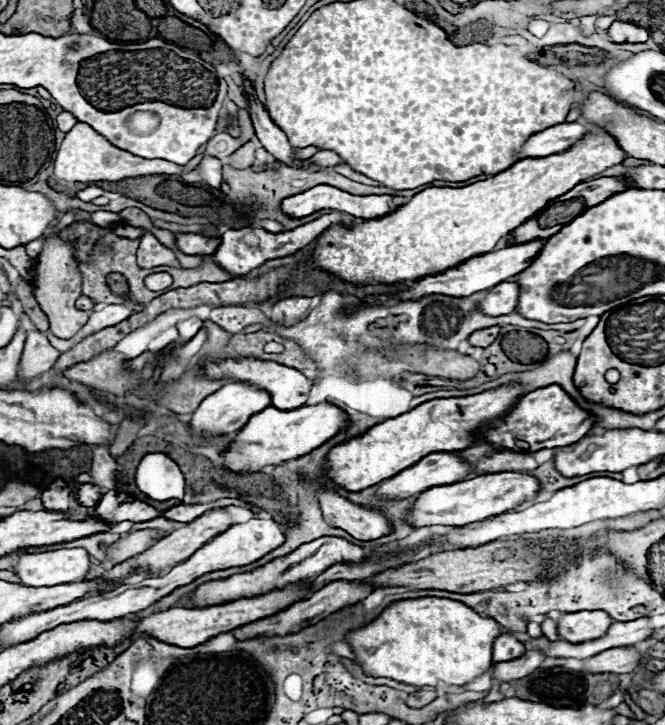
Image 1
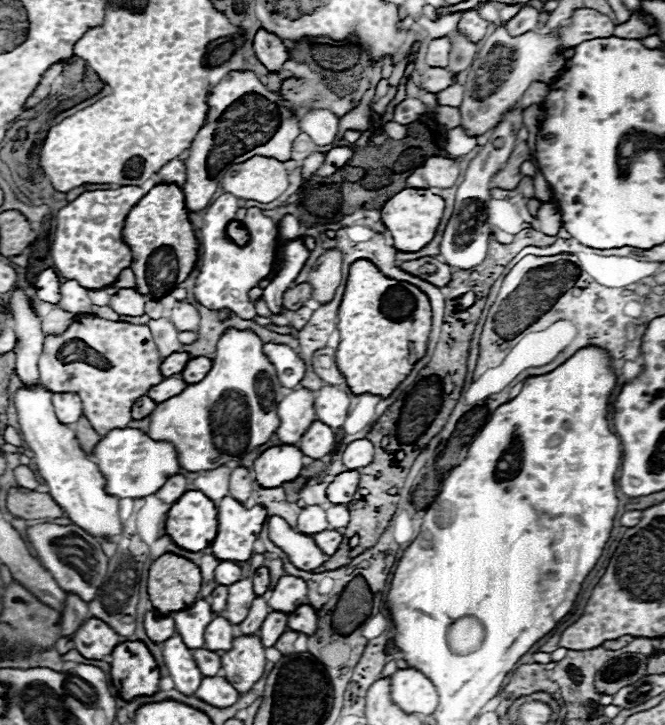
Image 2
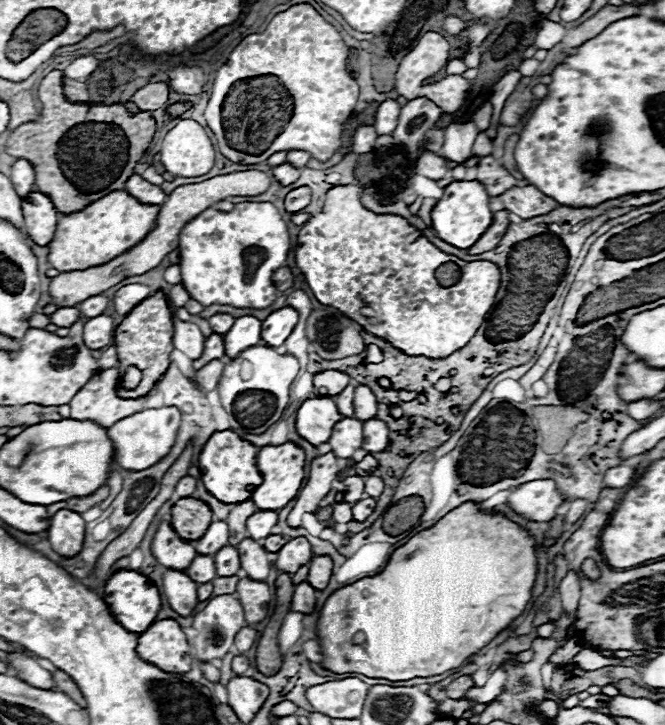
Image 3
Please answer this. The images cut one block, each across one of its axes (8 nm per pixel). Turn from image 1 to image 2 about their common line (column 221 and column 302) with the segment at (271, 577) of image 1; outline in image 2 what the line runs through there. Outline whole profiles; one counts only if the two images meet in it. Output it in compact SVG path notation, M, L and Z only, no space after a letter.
M282 576L276 584L276 588L272 590L272 596L268 600L268 606L276 612L294 612L294 608L306 604L306 582L302 578L296 576Z

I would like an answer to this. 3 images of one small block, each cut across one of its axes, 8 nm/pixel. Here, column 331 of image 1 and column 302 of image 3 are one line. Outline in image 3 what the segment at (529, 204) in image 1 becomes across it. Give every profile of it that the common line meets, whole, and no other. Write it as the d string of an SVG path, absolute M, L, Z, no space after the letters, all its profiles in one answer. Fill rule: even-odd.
M336 186L328 190L322 212L312 216L300 228L296 266L302 270L306 284L320 304L344 312L366 332L386 340L406 356L450 356L468 344L468 340L484 322L488 310L494 306L494 298L500 288L500 268L494 262L466 262L452 254L444 254L434 244L430 244L420 230L410 226L400 216L378 216L374 212L366 212L358 200L362 190L364 188L360 186ZM444 262L458 264L462 272L460 282L450 288L442 288L434 278L434 270Z

